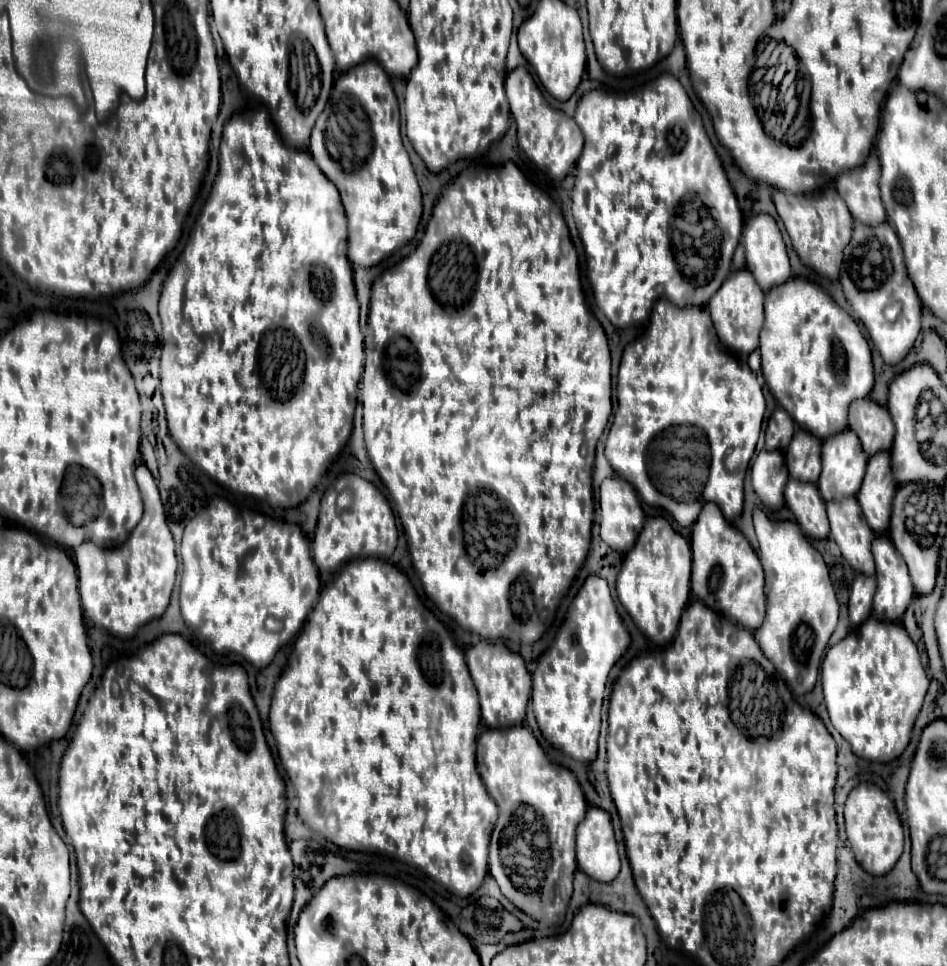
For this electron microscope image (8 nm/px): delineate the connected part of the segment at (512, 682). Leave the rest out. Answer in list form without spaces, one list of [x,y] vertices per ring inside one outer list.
[[[480,640],[478,644],[466,650],[466,664],[474,680],[474,686],[478,690],[484,724],[490,728],[506,728],[506,726],[522,724],[526,716],[526,704],[530,698],[530,688],[532,688],[530,672],[522,656],[506,648],[506,644],[500,640],[496,642]]]

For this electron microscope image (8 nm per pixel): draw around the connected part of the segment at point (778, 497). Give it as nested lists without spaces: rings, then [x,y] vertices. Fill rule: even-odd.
[[[760,450],[752,464],[752,486],[764,508],[778,510],[784,506],[784,486],[788,482],[788,468],[780,450]]]

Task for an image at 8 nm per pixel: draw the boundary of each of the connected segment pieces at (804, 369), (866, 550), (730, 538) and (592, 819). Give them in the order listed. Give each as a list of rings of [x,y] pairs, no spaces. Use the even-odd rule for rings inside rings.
[[[790,278],[784,284],[772,286],[766,292],[764,310],[766,320],[760,332],[760,354],[762,374],[768,388],[778,398],[780,406],[796,420],[796,424],[820,440],[842,432],[848,426],[848,404],[856,398],[866,398],[874,386],[870,348],[858,324],[832,300],[832,296],[820,284],[804,278]]]
[[[854,496],[842,500],[830,500],[826,502],[826,508],[830,520],[830,538],[836,540],[846,562],[854,570],[868,572],[872,576],[874,560],[870,552],[870,542],[874,532],[872,528],[868,528],[868,522],[860,512],[858,500]]]
[[[712,502],[704,504],[694,528],[692,528],[692,592],[708,608],[722,612],[736,624],[756,630],[764,620],[766,596],[764,596],[764,570],[762,564],[746,540],[746,536],[734,528]]]
[[[590,806],[586,818],[576,828],[576,862],[578,868],[600,882],[610,882],[620,872],[610,816],[598,806]]]

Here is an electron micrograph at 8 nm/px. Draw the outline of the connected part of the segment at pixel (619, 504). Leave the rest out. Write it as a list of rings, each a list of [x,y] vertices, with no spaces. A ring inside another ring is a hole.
[[[620,476],[606,478],[600,484],[600,536],[602,536],[602,540],[610,548],[624,554],[636,542],[636,536],[638,536],[642,524],[644,524],[644,510],[640,506],[640,498],[638,498],[636,490],[632,488],[632,484],[628,484]]]

